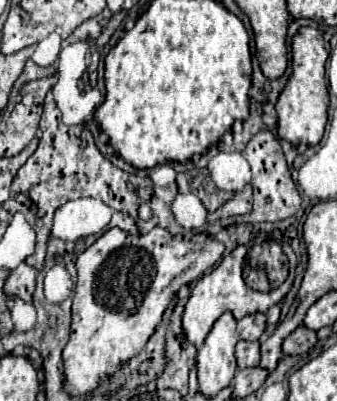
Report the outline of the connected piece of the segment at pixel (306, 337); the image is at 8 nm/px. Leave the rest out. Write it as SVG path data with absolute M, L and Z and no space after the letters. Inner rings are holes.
M298 326L286 340L284 340L284 354L304 354L316 344L316 332L308 330L306 326Z

